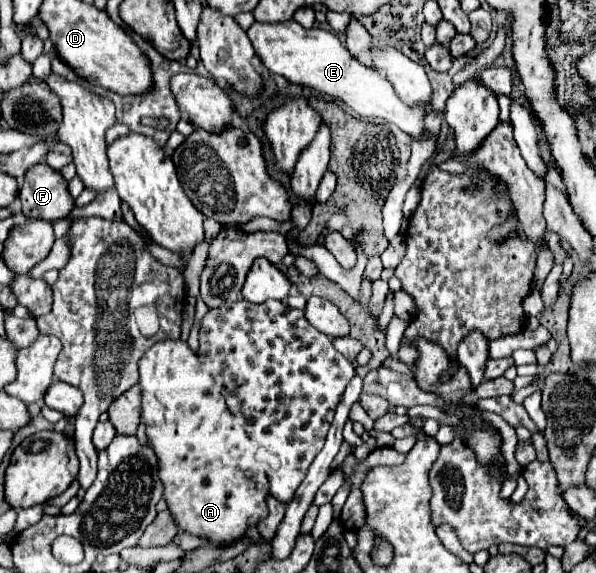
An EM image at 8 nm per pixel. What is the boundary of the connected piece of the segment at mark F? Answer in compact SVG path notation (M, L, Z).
M36 163L26 171L18 197L28 219L58 221L74 207L66 179L48 163Z

